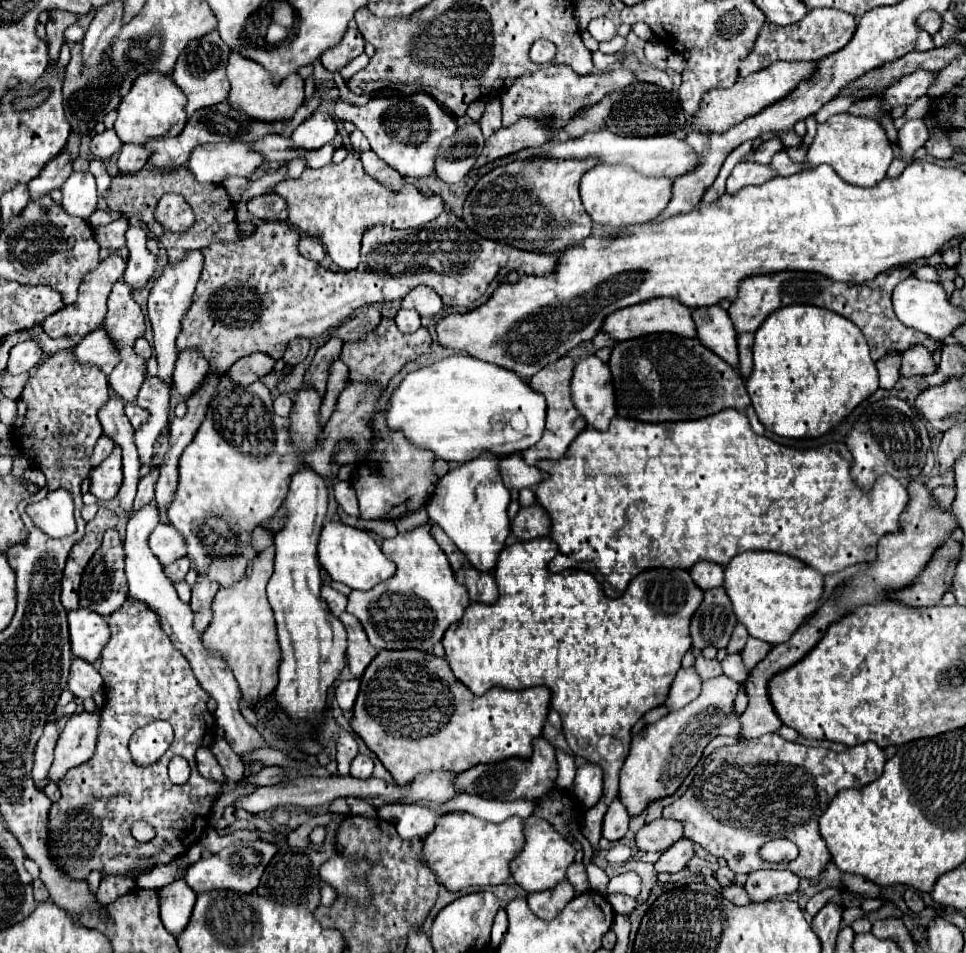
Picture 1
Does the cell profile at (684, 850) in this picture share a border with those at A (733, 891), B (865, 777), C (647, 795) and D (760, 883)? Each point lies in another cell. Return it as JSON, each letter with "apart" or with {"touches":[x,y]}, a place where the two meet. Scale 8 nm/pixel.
{"A":"apart","B":{"touches":[688,839]},"C":"apart","D":"apart"}

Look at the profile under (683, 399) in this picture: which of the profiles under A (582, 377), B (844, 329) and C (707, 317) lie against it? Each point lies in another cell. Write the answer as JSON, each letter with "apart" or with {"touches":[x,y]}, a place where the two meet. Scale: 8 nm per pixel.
{"A":{"touches":[613,387]},"B":{"touches":[747,391]},"C":{"touches":[715,353]}}

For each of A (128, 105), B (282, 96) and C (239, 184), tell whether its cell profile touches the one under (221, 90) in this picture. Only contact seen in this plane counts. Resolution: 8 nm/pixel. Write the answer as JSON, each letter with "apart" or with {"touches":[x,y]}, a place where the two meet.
{"A":{"touches":[183,93]},"B":{"touches":[227,76]},"C":"apart"}

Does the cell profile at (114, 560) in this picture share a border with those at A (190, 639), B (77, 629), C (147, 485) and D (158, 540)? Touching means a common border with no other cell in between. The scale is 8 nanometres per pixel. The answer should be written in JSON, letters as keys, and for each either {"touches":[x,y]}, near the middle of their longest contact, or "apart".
{"A":{"touches":[124,568]},"B":{"touches":[93,610]},"C":"apart","D":"apart"}

